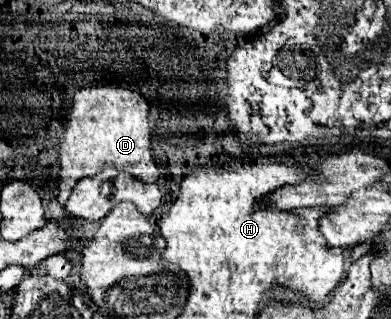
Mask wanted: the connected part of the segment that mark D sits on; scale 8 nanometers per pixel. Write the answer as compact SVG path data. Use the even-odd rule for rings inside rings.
M112 84L87 86L75 92L73 106L67 118L69 122L65 126L65 142L59 148L61 204L65 204L73 186L81 178L93 176L105 168L129 170L131 176L137 176L145 182L155 182L159 178L151 148L149 102L143 94Z

